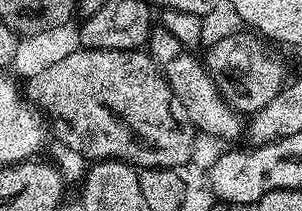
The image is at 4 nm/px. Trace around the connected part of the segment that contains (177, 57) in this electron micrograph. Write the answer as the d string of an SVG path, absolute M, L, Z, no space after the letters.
M164 26L154 27L147 39L147 51L149 57L165 75L165 80L173 92L174 101L179 105L180 111L181 108L185 111L186 118L199 131L206 132L209 136L218 136L221 140L233 140L236 136L242 135L242 117L217 93L217 87L211 82L204 63L198 57L197 60L193 57L196 55L183 50L179 38L175 38L171 30L167 30Z

